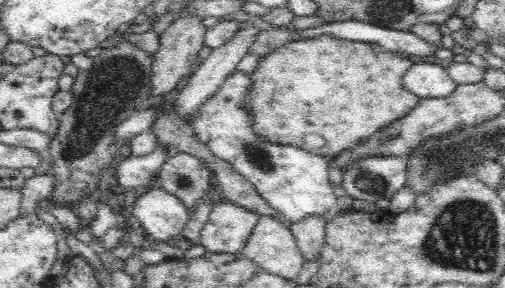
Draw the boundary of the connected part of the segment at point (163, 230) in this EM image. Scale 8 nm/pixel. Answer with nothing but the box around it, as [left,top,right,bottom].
[131,188,190,243]

